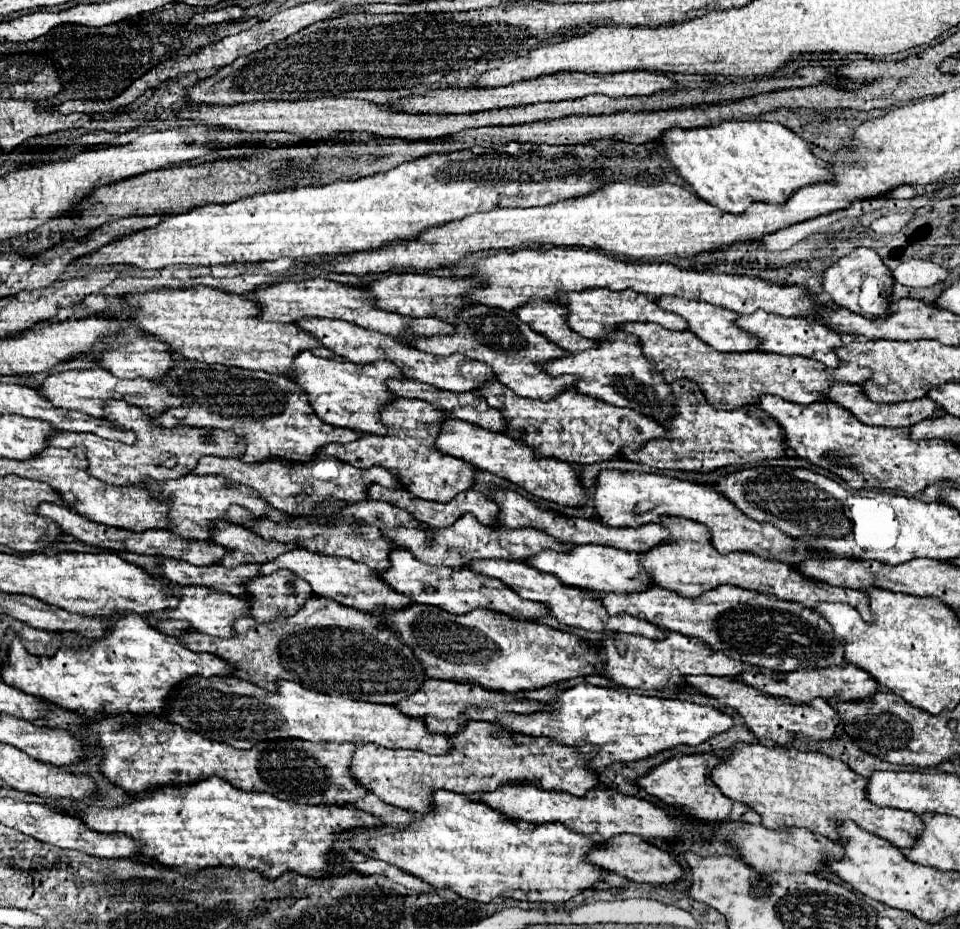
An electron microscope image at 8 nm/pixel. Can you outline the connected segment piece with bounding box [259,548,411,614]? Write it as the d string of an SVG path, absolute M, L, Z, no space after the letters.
M295 548L289 550L281 556L277 556L271 562L259 564L263 574L271 574L275 570L291 570L295 576L303 578L305 582L311 584L313 594L317 596L325 596L325 598L333 598L335 602L343 604L343 606L351 606L357 608L361 612L383 612L383 610L399 610L411 604L409 598L405 598L403 594L391 590L385 582L381 582L377 578L377 572L367 568L365 564L357 564L349 558L337 558L337 556L325 556L325 554L317 554L317 552L307 552L303 548Z

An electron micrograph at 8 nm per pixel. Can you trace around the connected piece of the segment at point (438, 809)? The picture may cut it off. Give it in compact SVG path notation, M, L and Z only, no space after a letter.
M447 790L431 794L431 810L421 818L393 834L375 834L369 842L375 844L379 860L417 876L435 890L449 888L477 902L491 902L503 896L559 906L581 890L593 888L603 872L585 862L585 854L593 844L599 844L599 838L571 832L557 822L527 824L507 820L485 804Z

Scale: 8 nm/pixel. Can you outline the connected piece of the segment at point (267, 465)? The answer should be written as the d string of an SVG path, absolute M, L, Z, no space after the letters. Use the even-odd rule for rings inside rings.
M203 456L193 468L193 474L213 474L223 476L227 484L239 484L255 490L269 506L281 510L281 512L293 512L297 516L309 516L313 502L325 502L325 500L347 500L347 502L359 502L365 500L365 488L375 482L385 488L397 488L399 480L385 468L373 466L367 470L353 468L351 464L345 464L337 458L327 456L315 456L309 462L283 462L283 460L267 460L257 464L245 464L239 458L221 458L221 456ZM303 494L303 504L295 502L295 496Z

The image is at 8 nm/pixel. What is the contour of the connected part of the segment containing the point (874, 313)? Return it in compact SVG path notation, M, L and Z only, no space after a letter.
M855 248L851 250L849 256L839 258L835 264L831 264L823 272L823 290L831 296L831 300L837 306L843 306L855 314L867 316L867 318L877 318L885 316L887 306L891 302L891 292L893 292L893 276L891 270L881 262L879 254L871 248Z

